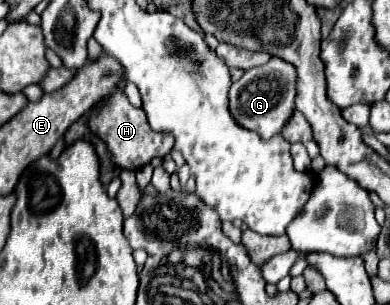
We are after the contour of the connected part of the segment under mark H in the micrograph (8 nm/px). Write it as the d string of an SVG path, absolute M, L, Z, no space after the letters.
M113 92L109 102L101 110L95 110L91 114L89 126L109 146L113 162L125 170L139 170L141 166L149 164L155 156L165 156L173 148L171 134L153 132L151 126L147 126L147 116L143 114L143 108L133 108L123 92Z

